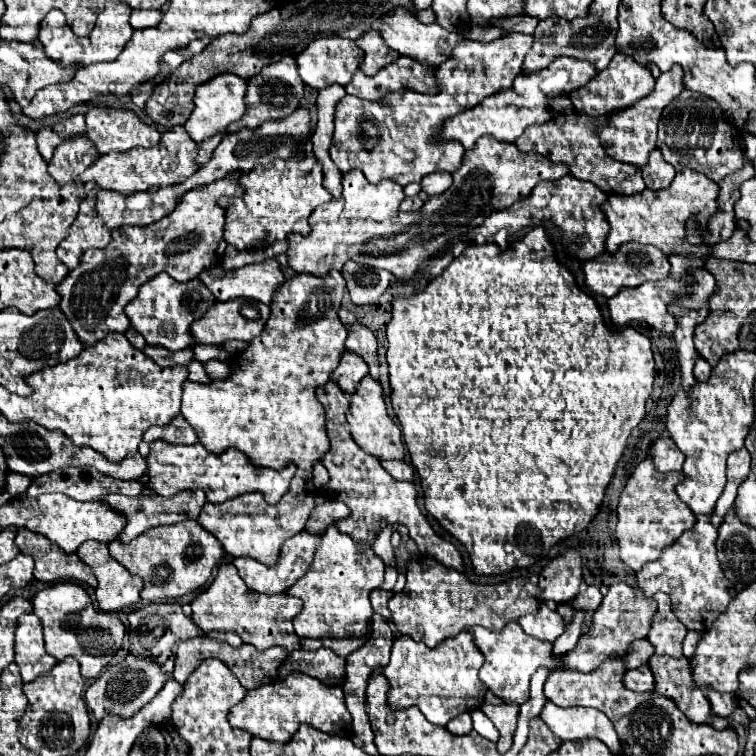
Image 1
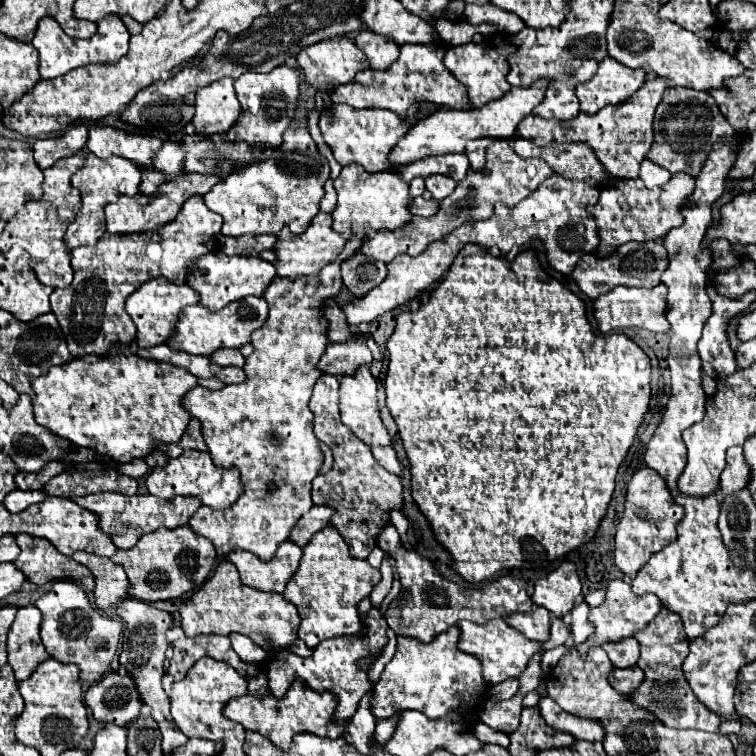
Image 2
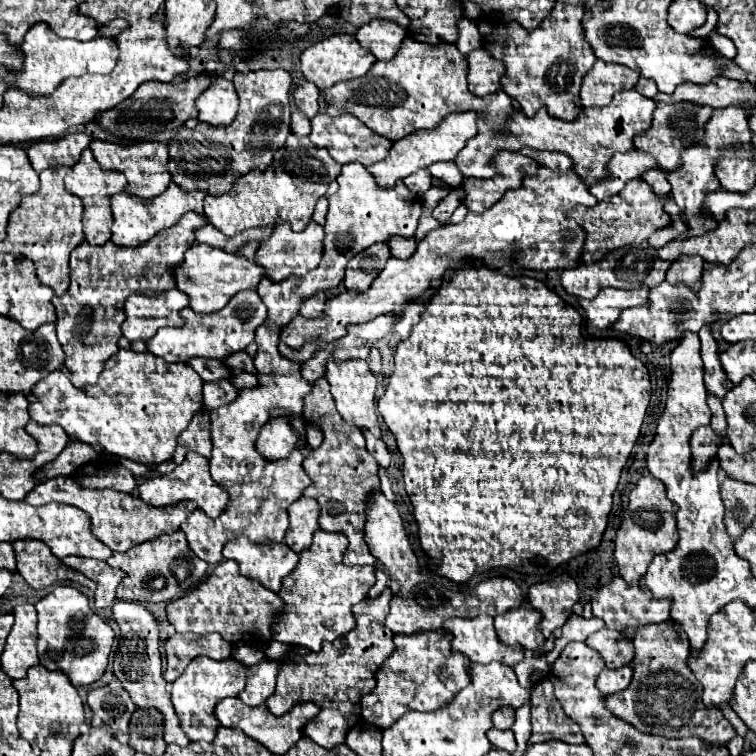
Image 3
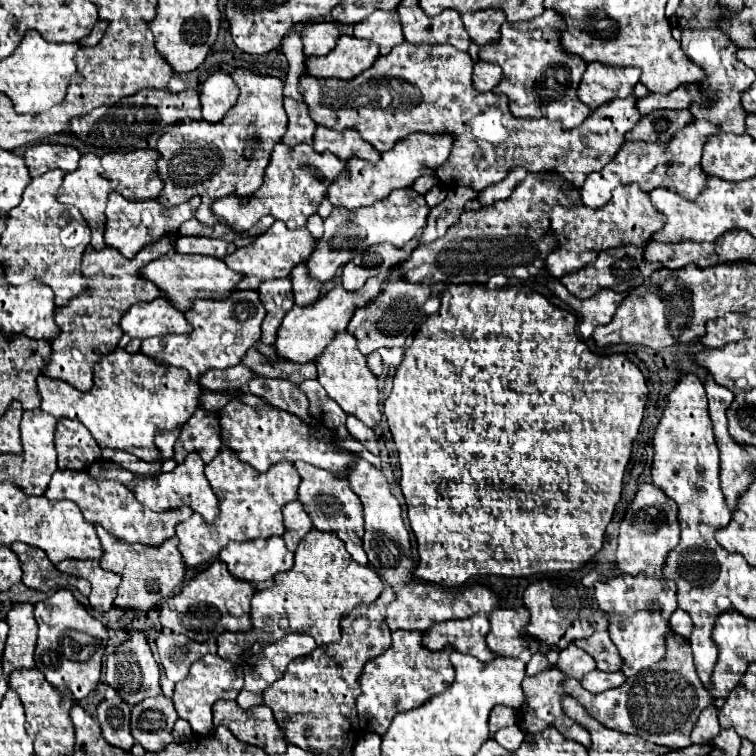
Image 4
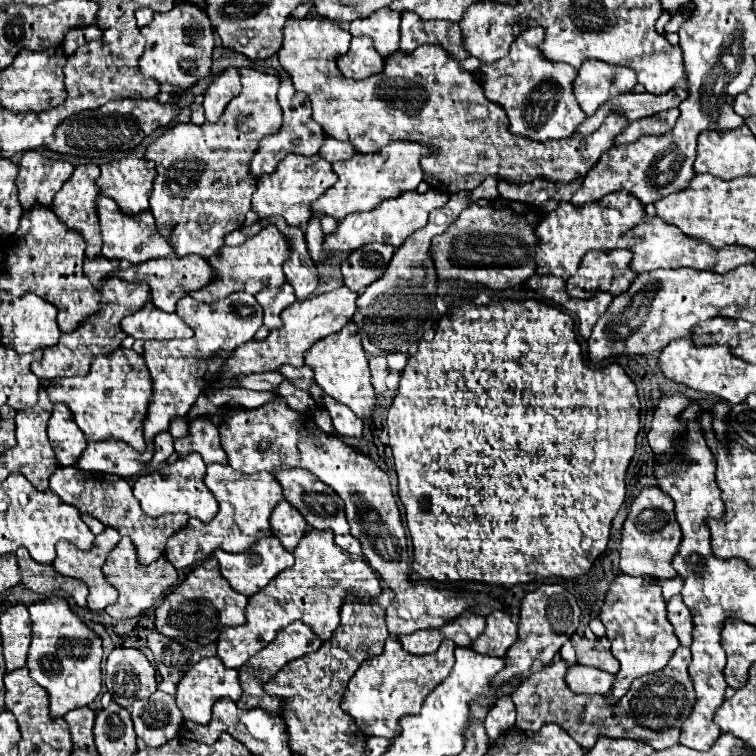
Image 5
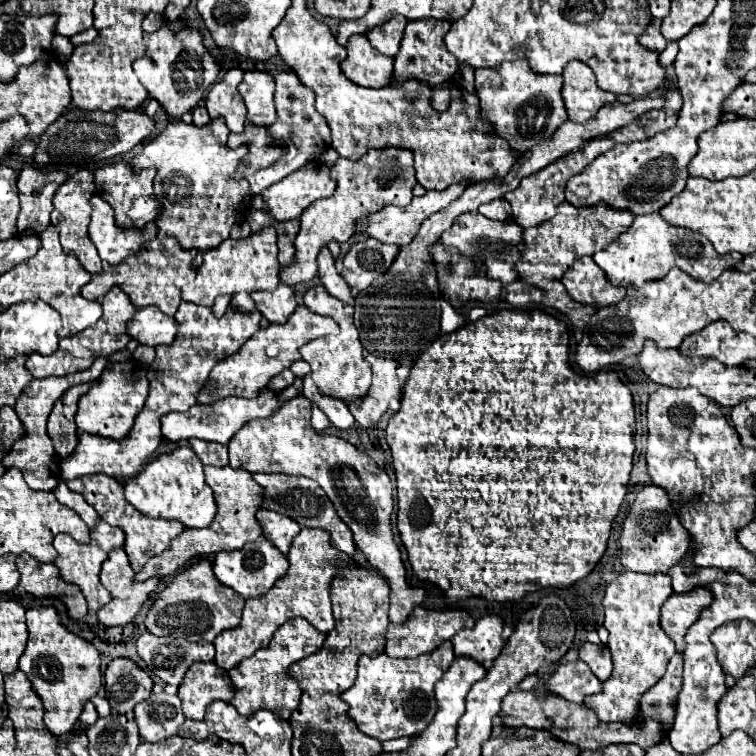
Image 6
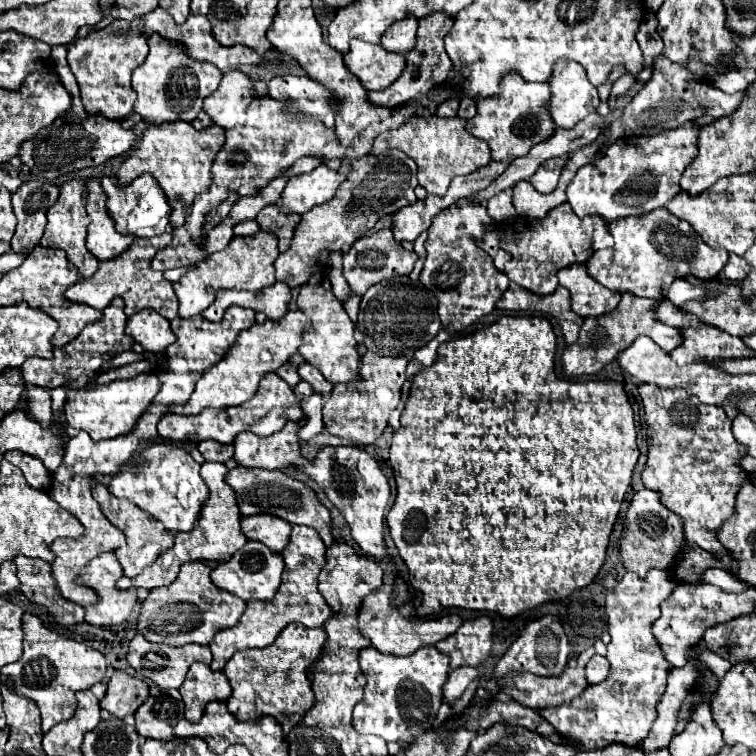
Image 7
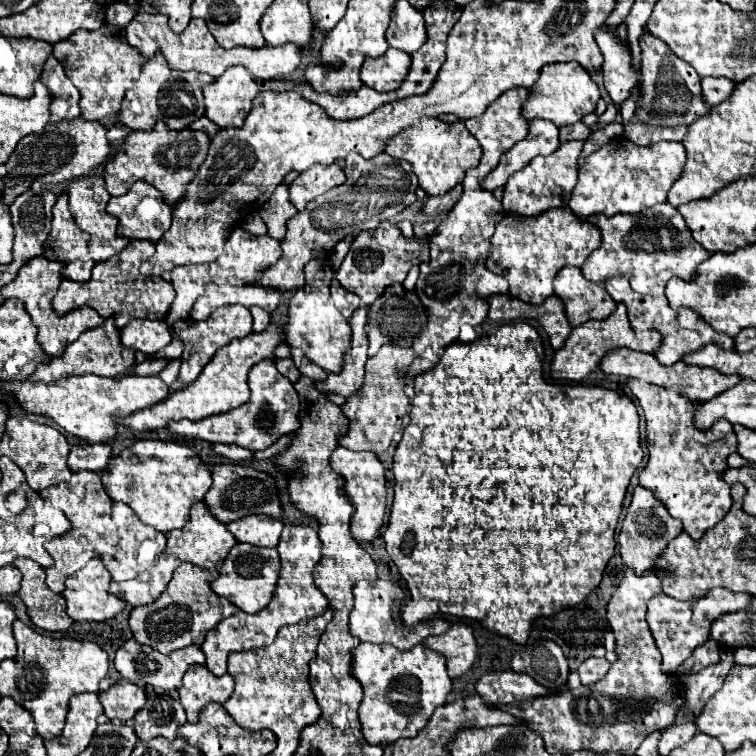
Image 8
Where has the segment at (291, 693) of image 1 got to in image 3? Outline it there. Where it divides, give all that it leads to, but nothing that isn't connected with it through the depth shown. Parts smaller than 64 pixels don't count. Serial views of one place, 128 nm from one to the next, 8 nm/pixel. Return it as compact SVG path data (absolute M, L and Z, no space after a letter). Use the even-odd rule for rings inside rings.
M224 698L216 710L216 720L222 724L222 726L232 726L232 728L238 728L238 730L244 730L246 736L250 736L252 740L260 742L262 746L266 746L270 752L274 754L284 754L288 752L288 748L292 748L300 738L302 738L302 728L306 726L306 722L310 722L316 714L318 714L318 706L316 704L296 704L288 714L284 716L274 716L266 710L266 706L246 706L240 698Z

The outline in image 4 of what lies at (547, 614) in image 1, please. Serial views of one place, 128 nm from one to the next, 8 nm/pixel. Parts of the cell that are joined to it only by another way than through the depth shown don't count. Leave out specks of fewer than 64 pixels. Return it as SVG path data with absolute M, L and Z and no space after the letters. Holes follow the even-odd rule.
M492 610L488 614L490 632L486 644L498 656L518 656L528 648L528 640L522 636L522 630L528 626L528 610Z

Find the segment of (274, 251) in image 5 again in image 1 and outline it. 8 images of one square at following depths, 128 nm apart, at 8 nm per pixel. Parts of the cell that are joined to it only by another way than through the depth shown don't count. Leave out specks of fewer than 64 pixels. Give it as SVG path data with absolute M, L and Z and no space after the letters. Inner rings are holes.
M480 136L480 140L476 140L476 146L472 150L466 150L460 170L452 174L454 184L444 194L430 196L418 212L400 212L396 218L390 218L384 222L374 222L374 220L346 220L346 218L342 218L340 216L342 206L344 206L342 200L332 200L328 204L318 206L310 214L310 234L288 236L288 250L286 250L288 266L294 272L308 272L312 276L326 276L330 270L340 270L346 260L354 260L354 262L360 262L360 264L366 264L372 268L390 270L400 280L412 280L414 274L418 272L420 264L428 262L428 258L436 250L446 246L446 242L452 236L466 234L468 230L480 226L484 222L484 216L488 216L494 208L504 210L504 208L510 208L514 202L528 198L532 188L538 182L558 180L564 174L568 174L568 166L564 166L564 164L554 164L540 154L532 154L532 152L524 154L524 152L516 150L516 146L510 142L500 142L492 136Z

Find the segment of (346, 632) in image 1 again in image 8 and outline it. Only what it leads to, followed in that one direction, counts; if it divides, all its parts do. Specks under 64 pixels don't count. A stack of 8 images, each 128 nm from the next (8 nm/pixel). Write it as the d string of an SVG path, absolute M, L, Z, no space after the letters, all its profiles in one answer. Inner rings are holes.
M288 524L282 530L280 544L278 544L280 576L278 576L276 590L272 592L270 604L262 612L258 612L258 614L236 612L228 620L222 620L220 624L216 624L216 628L212 628L208 632L204 644L200 646L204 650L204 654L206 654L206 668L214 676L224 676L226 674L226 658L228 658L230 652L240 652L240 650L268 646L268 644L274 642L276 632L284 624L296 624L300 620L314 618L314 616L318 616L318 614L322 614L326 610L328 600L314 586L314 578L312 578L312 570L314 570L314 566L320 560L320 548L322 546L320 546L318 532L314 528L310 528L310 526Z

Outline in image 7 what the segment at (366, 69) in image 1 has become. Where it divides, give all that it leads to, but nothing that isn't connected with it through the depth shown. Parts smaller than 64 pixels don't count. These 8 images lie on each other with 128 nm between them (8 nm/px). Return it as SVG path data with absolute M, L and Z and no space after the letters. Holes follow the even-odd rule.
M406 16L404 20L398 20L388 28L380 44L390 52L408 54L416 46L416 30L418 30L418 20L414 16Z

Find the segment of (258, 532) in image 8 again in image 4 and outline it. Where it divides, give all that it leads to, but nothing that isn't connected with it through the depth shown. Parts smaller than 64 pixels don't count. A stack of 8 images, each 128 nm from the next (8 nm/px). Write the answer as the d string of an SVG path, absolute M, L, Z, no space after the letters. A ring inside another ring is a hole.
M298 500L288 502L282 508L282 516L284 516L284 528L286 528L284 542L286 542L286 548L290 552L294 552L296 546L300 544L300 540L312 530L312 522Z

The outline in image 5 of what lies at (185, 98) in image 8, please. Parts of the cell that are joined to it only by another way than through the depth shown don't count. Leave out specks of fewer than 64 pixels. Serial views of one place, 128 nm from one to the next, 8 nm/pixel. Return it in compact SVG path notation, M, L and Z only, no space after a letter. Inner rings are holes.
M182 2L172 8L172 12L154 14L150 26L140 30L146 38L144 56L140 56L140 72L144 76L152 76L158 84L172 84L178 90L188 90L196 82L210 76L212 66L212 50L214 50L214 36L212 26L204 10L194 4Z

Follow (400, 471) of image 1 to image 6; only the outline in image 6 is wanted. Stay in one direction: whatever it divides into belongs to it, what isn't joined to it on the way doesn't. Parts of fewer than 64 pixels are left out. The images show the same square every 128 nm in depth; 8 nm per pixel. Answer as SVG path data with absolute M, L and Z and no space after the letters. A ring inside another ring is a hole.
M306 374L302 380L304 380L302 394L304 394L310 402L318 404L318 408L328 416L328 420L330 420L338 430L348 430L348 428L354 426L354 418L352 418L350 410L346 408L346 404L344 404L342 400L336 400L334 396L328 396L328 394L320 392L320 390L316 388L316 384L314 384L314 380L312 380L310 374Z

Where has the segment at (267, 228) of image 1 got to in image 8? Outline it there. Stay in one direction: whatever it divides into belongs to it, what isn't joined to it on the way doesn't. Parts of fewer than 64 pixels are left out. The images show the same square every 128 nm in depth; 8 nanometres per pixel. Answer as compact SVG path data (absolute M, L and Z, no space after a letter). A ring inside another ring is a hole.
M330 164L330 166L312 166L306 172L302 172L290 186L290 196L292 196L292 204L298 210L304 210L304 206L314 200L316 196L328 192L334 186L344 184L346 176L342 172L342 168L338 164Z

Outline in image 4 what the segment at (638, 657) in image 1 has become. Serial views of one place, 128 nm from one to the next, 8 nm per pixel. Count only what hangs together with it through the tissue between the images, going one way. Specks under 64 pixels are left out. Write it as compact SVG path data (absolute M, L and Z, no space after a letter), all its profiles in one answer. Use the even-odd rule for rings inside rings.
M594 632L590 638L576 640L574 644L596 660L596 668L598 670L616 672L616 670L622 668L620 654L616 652L616 646L612 644L608 632Z

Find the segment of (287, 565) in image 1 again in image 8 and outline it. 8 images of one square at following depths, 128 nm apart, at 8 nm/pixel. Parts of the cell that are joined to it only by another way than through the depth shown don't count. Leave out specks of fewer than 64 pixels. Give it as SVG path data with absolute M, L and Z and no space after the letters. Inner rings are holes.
M236 544L232 552L228 552L226 556L220 568L220 576L212 582L212 590L218 596L230 600L230 604L234 604L238 610L246 614L256 614L264 606L268 606L272 592L276 588L278 570L280 570L280 558L276 548L256 548L252 544Z

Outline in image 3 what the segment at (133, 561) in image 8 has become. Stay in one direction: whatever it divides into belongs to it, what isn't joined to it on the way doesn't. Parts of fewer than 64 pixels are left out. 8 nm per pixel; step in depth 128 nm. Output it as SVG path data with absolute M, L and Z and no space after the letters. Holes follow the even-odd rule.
M60 476L60 478L46 480L46 482L38 484L24 498L24 502L32 504L32 506L42 506L42 504L48 504L52 500L60 502L60 504L70 504L70 506L76 506L76 508L84 510L90 516L92 534L100 542L108 544L108 548L120 550L120 552L130 550L134 544L142 544L142 542L152 540L156 536L176 532L180 528L180 524L196 509L196 504L192 501L182 501L175 505L164 506L164 508L154 508L154 506L144 504L138 496L116 492L116 490L110 490L110 488L104 488L104 490L80 488L76 484L76 480L72 480L70 476L68 478Z

